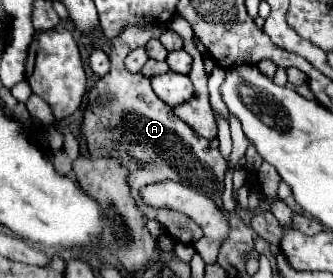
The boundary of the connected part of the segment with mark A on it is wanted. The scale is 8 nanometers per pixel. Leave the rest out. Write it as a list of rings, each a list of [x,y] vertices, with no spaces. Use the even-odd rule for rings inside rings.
[[[125,25],[117,39],[93,35],[93,47],[103,49],[111,59],[111,69],[101,77],[89,93],[89,105],[81,123],[91,157],[111,157],[129,171],[131,193],[153,183],[153,179],[175,179],[191,189],[211,197],[222,207],[223,177],[227,161],[219,149],[211,149],[209,141],[193,133],[189,125],[179,121],[171,107],[163,103],[151,89],[151,83],[141,73],[129,73],[123,65],[129,51],[143,47],[149,39],[159,39],[163,25]],[[143,163],[143,165],[137,165]]]

